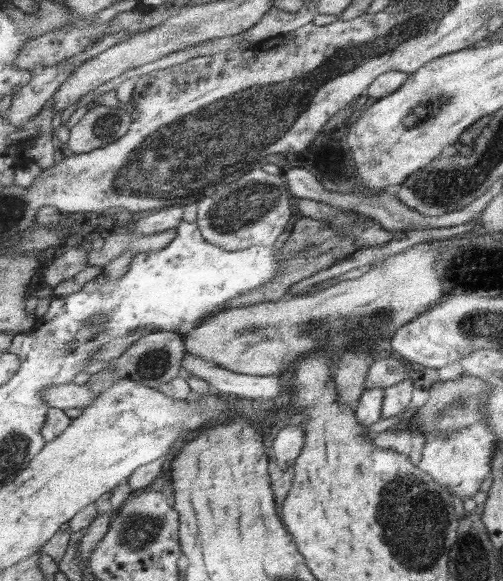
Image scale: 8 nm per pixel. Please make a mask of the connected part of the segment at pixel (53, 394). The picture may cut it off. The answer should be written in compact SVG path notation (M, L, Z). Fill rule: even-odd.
M65 383L65 385L51 385L43 391L43 398L53 408L69 409L70 407L82 408L91 407L97 401L99 394L89 385L77 383Z

